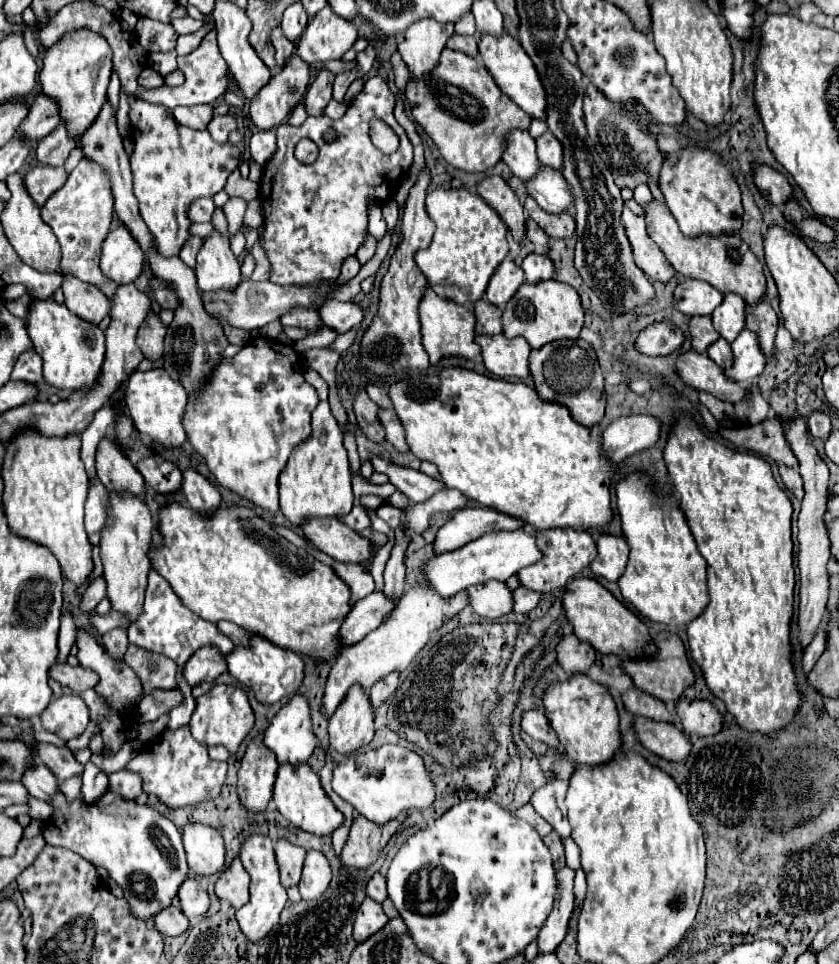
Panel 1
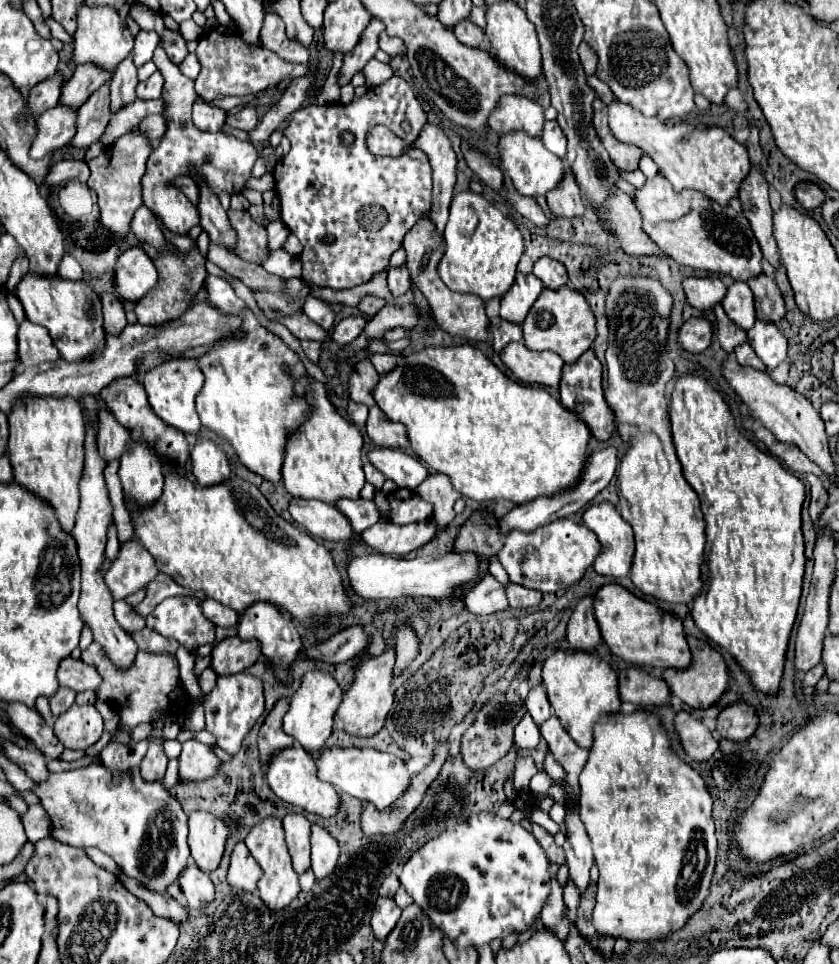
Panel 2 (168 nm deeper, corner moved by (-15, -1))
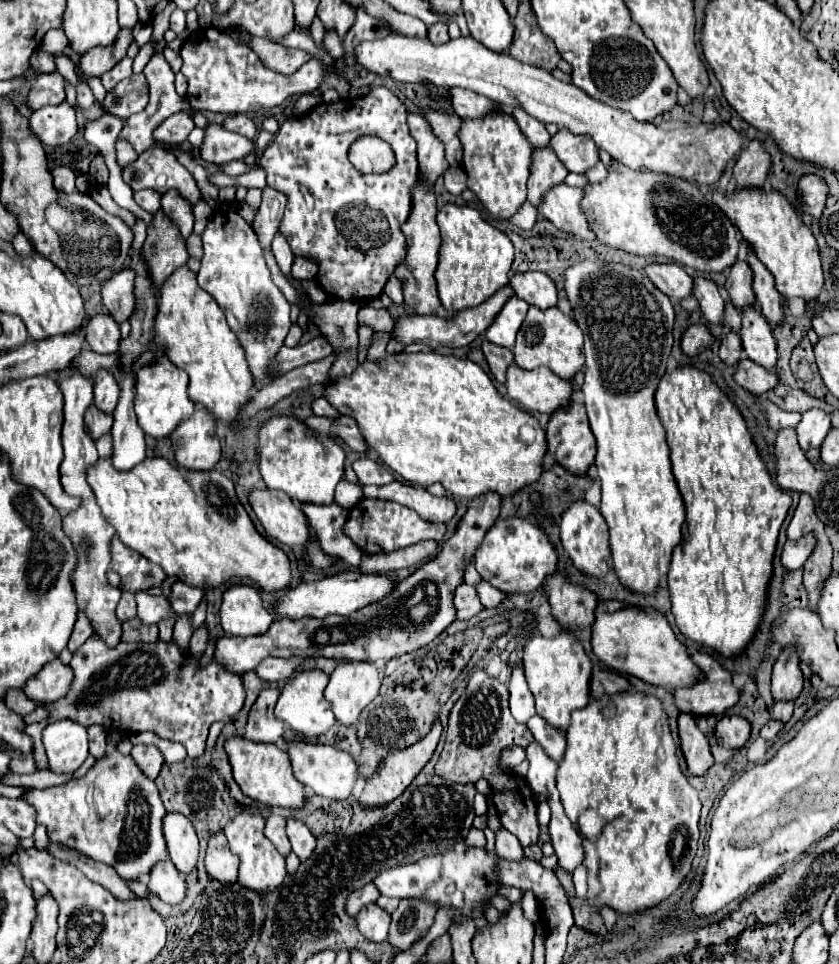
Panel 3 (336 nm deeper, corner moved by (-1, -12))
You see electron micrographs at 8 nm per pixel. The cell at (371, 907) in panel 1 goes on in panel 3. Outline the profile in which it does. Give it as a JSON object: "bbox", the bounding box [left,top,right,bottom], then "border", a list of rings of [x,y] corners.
{"bbox":[358,904,390,942],"border":[[[366,904],[358,916],[358,930],[372,942],[384,942],[388,936],[388,926],[390,926],[390,914],[382,910],[378,904]]]}

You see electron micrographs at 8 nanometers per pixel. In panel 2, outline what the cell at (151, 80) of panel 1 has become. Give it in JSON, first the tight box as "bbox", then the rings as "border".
{"bbox":[136,71,164,99],"border":[[[156,71],[150,79],[138,83],[136,93],[138,93],[140,99],[160,99],[160,95],[162,95],[162,85],[164,85],[164,79],[162,79],[160,71]]]}

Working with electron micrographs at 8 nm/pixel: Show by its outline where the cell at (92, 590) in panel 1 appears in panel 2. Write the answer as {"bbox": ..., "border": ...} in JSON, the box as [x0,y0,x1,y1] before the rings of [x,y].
{"bbox":[104,541,158,601],"border":[[[126,541],[104,579],[114,601],[120,601],[126,595],[144,589],[146,583],[156,577],[156,573],[158,569],[152,555],[138,541]]]}

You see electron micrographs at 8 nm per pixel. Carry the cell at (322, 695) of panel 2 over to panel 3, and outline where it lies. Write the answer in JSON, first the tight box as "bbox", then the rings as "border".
{"bbox":[276,670,336,738],"border":[[[300,670],[294,678],[286,682],[282,688],[282,694],[276,704],[276,716],[284,720],[296,734],[302,738],[314,738],[318,734],[324,734],[330,730],[330,726],[336,722],[332,714],[330,702],[324,698],[324,688],[328,684],[328,674],[324,670]]]}

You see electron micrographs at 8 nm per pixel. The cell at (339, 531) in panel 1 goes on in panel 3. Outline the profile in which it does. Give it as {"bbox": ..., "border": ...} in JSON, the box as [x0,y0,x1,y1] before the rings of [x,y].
{"bbox":[250,488,308,546],"border":[[[262,488],[252,490],[250,506],[256,512],[266,534],[286,546],[302,546],[308,538],[306,516],[286,492]]]}

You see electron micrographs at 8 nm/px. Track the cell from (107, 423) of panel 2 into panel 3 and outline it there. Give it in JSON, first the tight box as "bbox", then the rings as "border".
{"bbox":[84,404,112,440],"border":[[[94,404],[86,410],[84,414],[84,422],[86,422],[86,428],[90,432],[90,436],[94,440],[98,440],[102,434],[106,434],[110,428],[112,428],[112,414],[106,414],[102,410],[98,410]]]}

